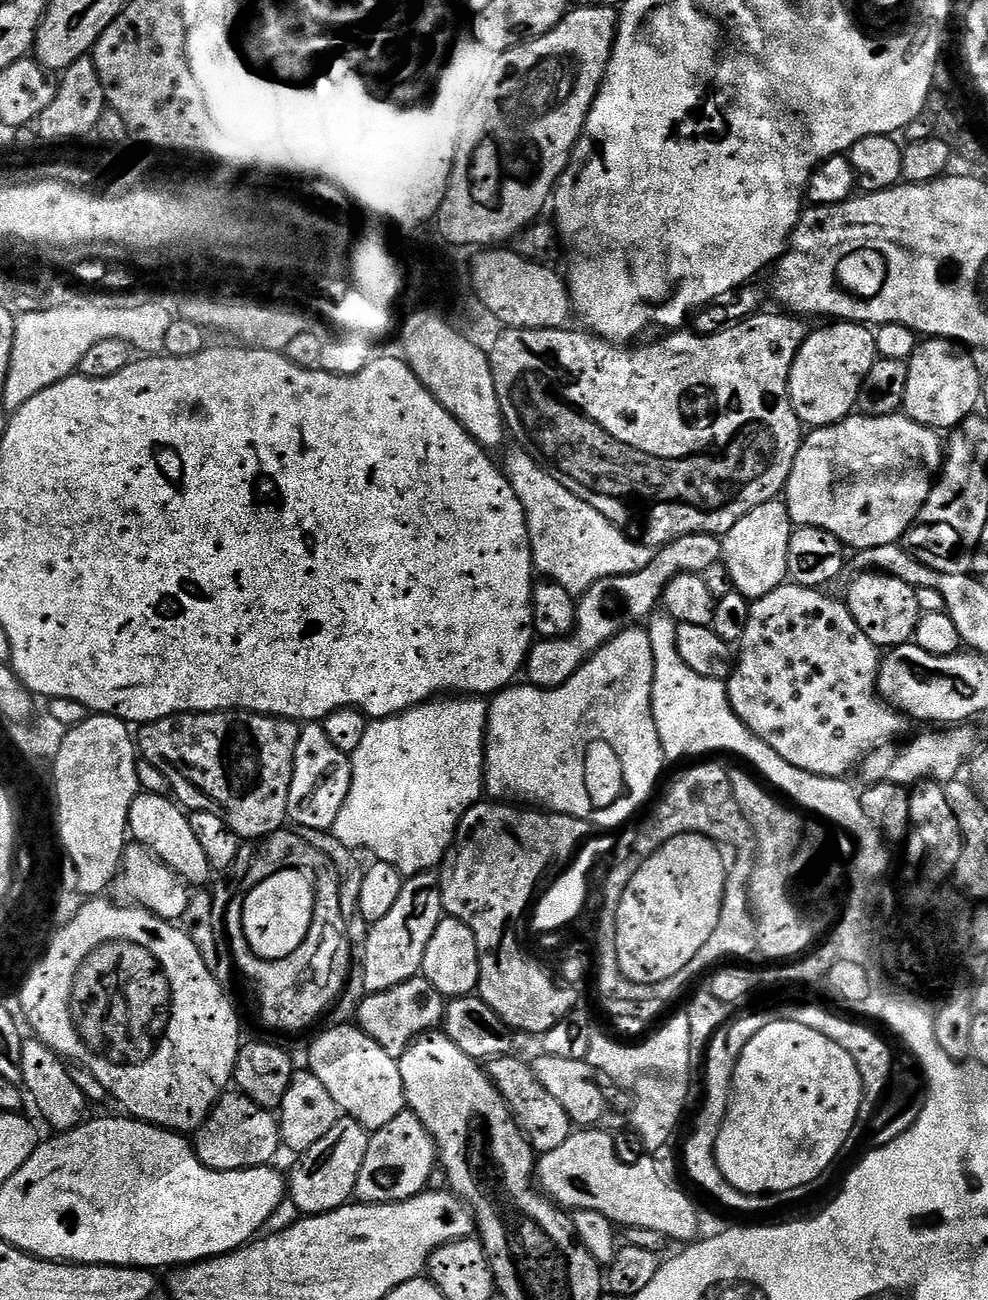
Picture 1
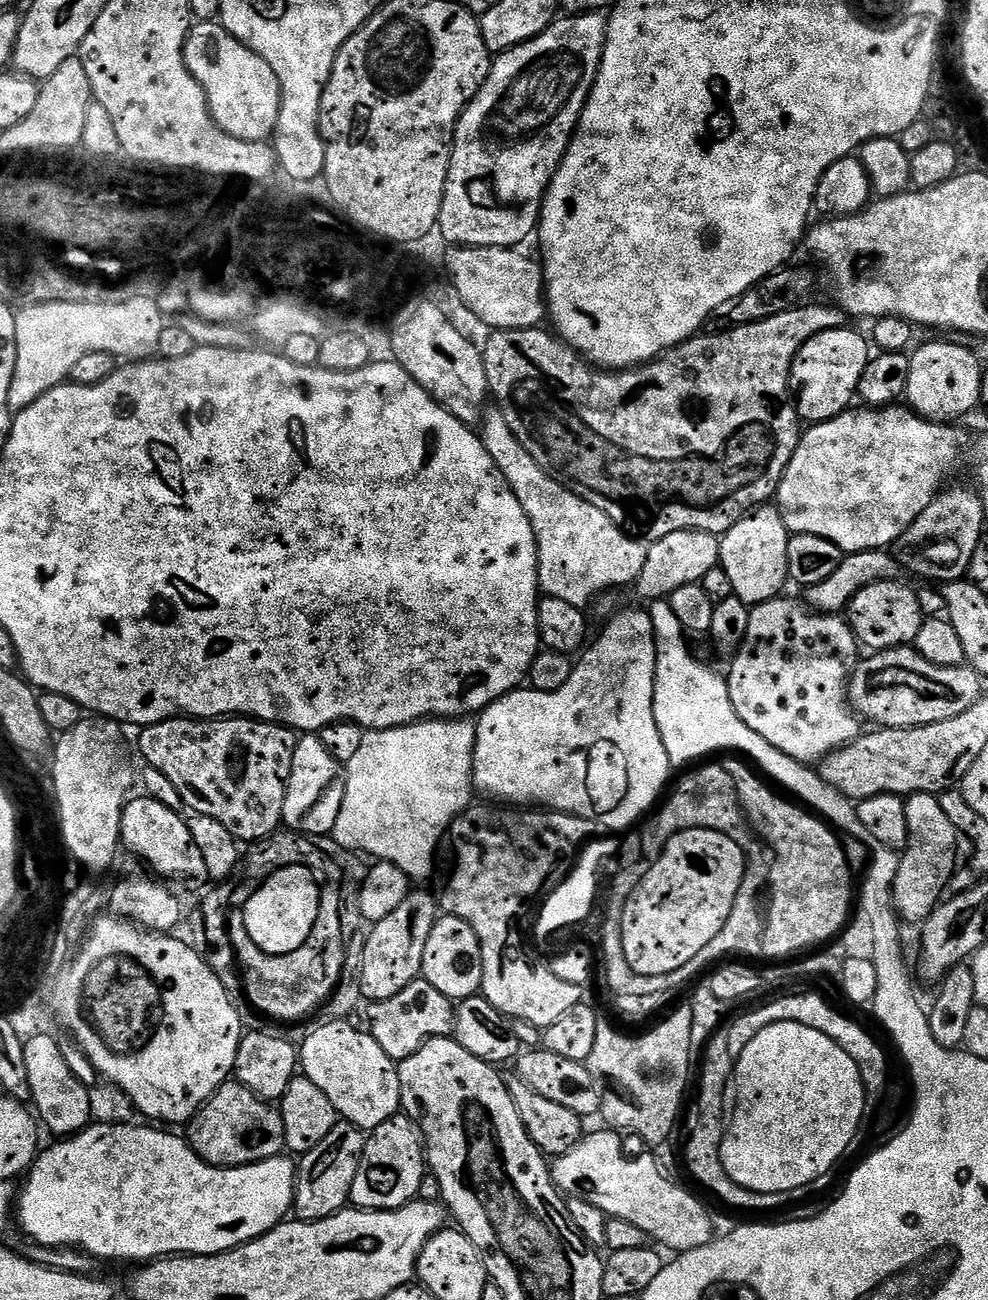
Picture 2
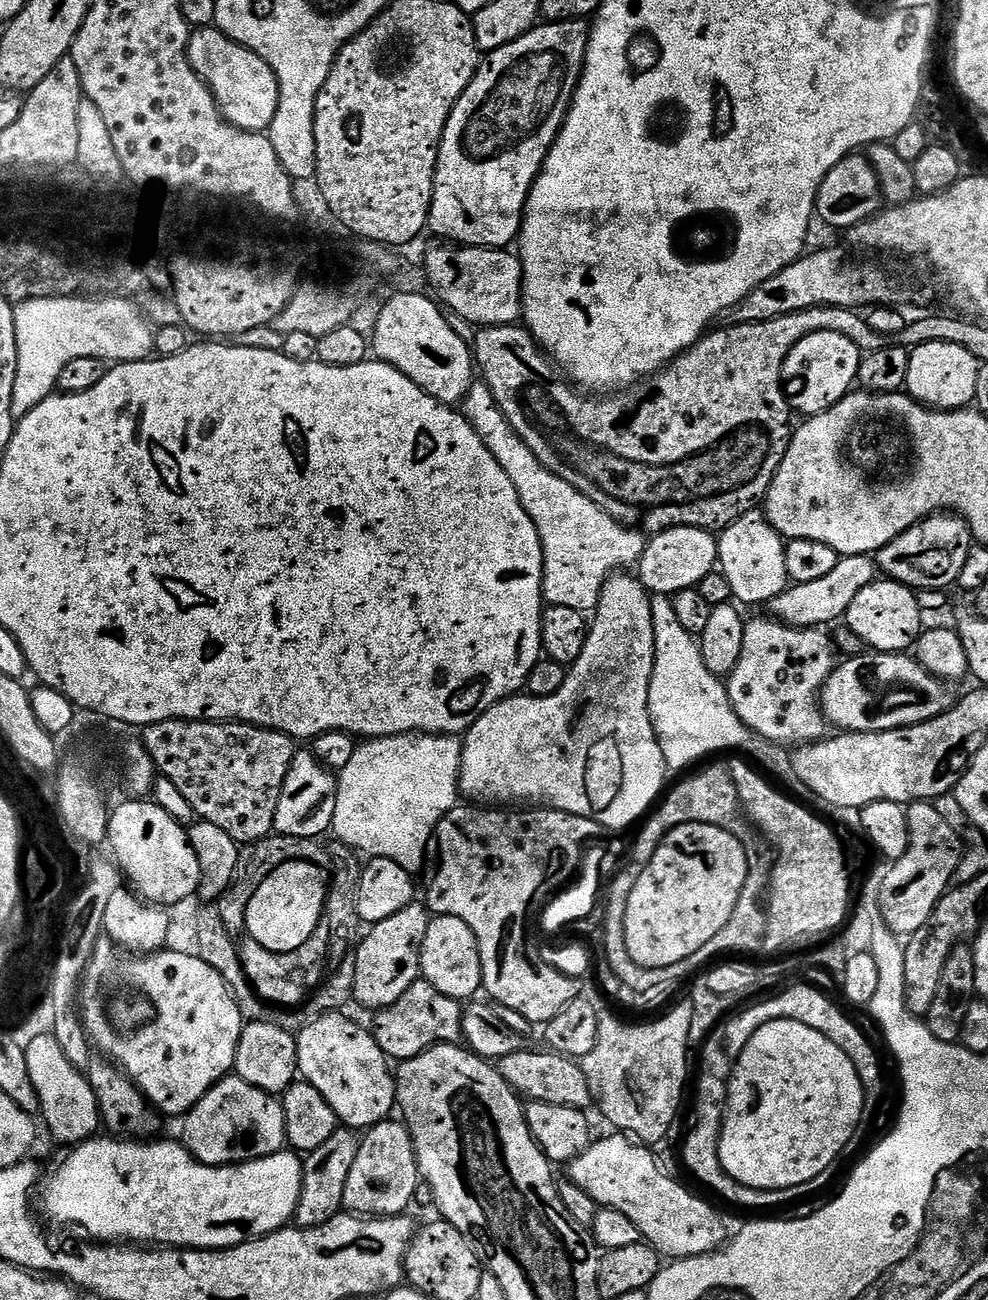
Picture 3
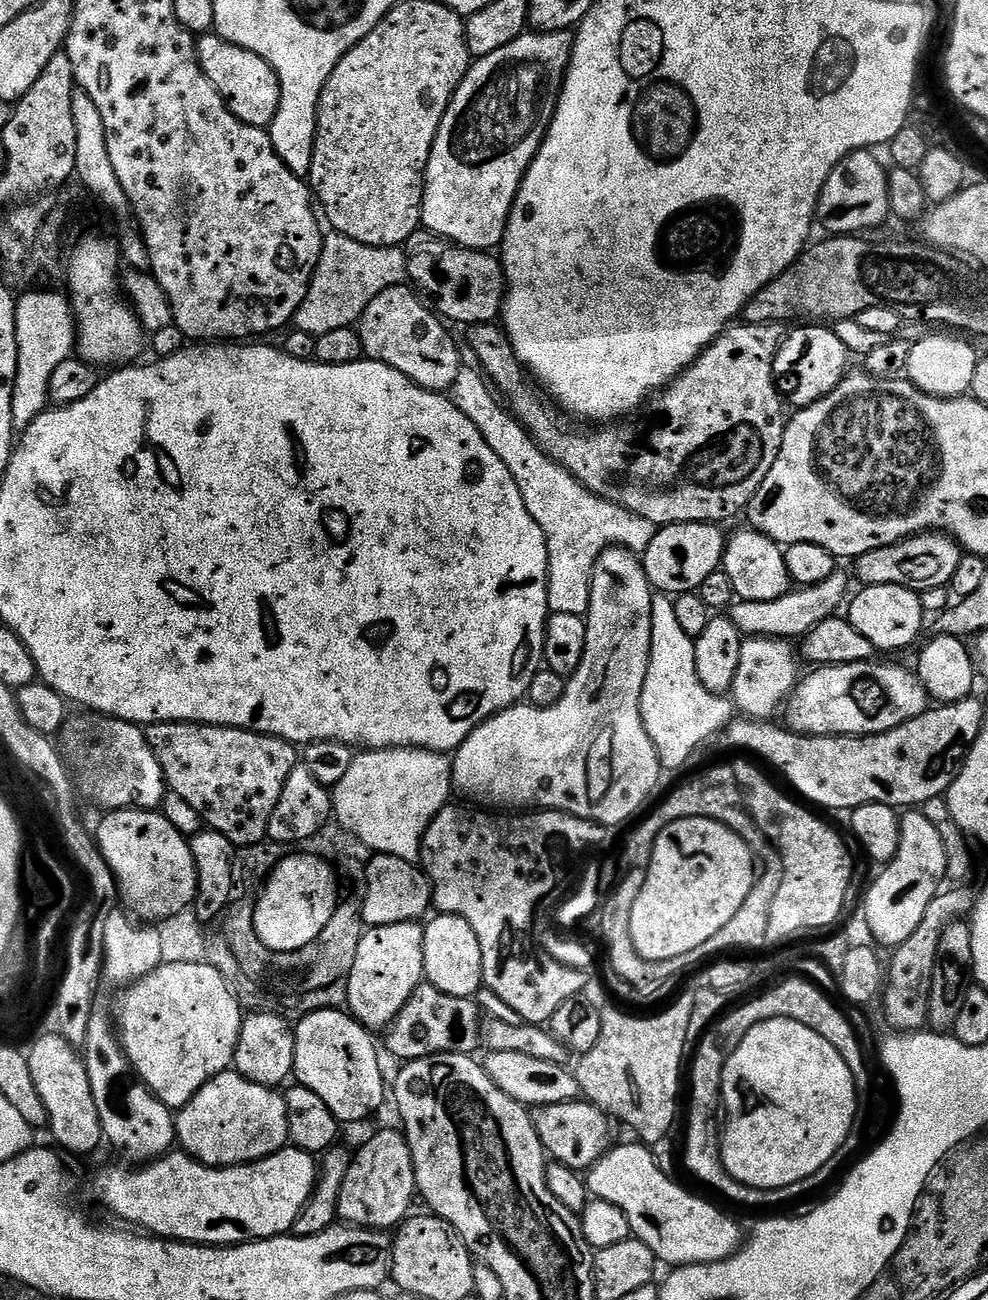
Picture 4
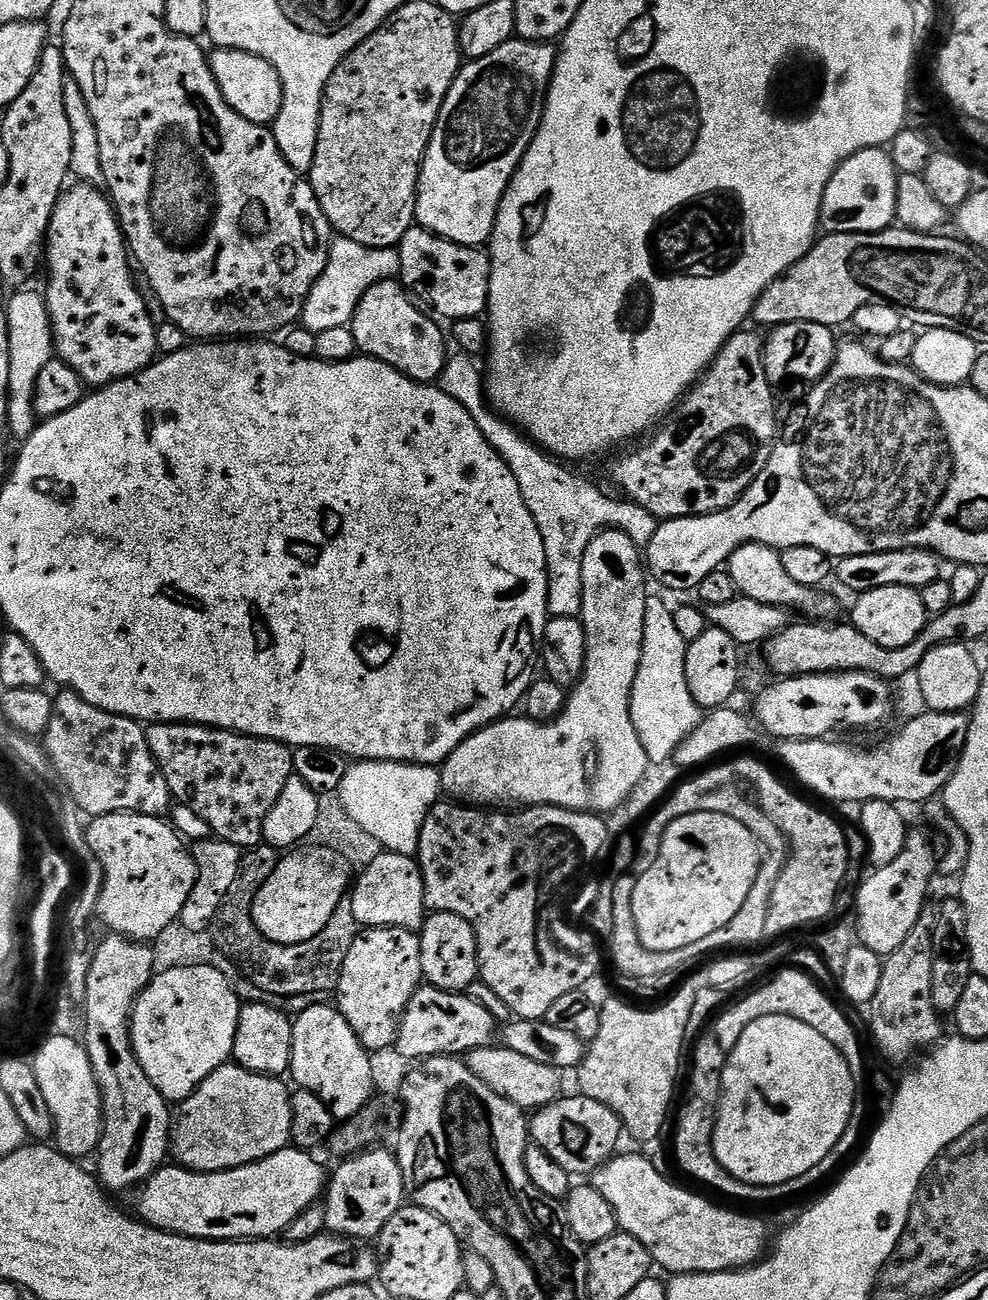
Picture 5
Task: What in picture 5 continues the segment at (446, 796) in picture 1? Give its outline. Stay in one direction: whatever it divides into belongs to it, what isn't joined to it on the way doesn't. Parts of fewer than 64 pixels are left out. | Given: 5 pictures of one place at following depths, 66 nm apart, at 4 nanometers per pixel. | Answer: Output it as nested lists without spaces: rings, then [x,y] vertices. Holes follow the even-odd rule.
[[[361,760],[349,763],[346,778],[340,783],[338,804],[362,830],[377,839],[383,851],[416,856],[424,820],[441,796],[439,767],[393,760]]]

